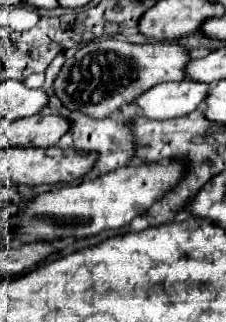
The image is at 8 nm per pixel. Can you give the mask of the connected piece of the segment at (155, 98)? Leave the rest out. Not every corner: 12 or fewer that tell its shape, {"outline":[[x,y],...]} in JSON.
{"outline":[[163,82],[131,104],[139,116],[169,120],[191,114],[207,84]]}

